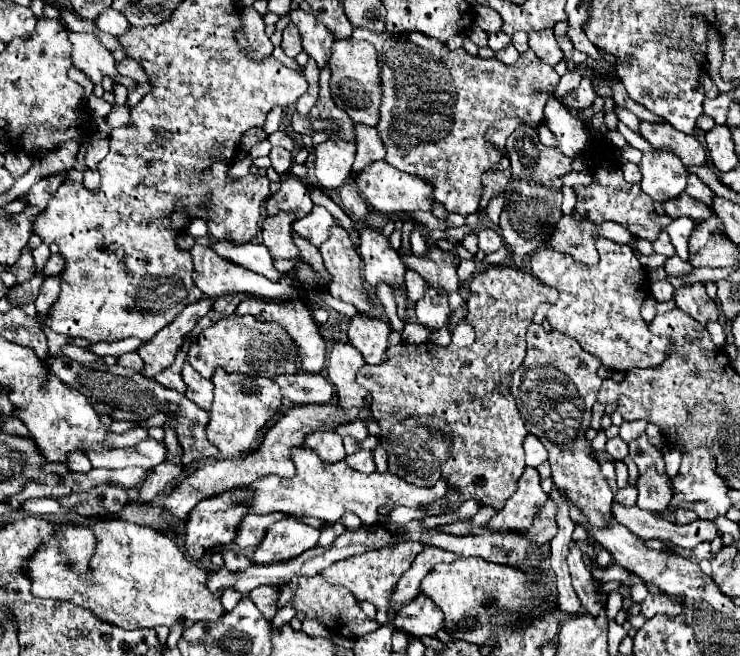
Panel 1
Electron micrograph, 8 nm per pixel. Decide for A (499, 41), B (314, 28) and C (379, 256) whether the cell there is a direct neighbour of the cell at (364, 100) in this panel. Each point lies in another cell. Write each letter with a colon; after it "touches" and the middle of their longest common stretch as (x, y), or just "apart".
A: apart
B: touches (330, 50)
C: apart

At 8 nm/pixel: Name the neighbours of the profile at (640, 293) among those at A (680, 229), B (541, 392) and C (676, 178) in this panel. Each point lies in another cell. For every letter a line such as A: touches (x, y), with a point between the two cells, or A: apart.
A: apart
B: touches (580, 345)
C: apart

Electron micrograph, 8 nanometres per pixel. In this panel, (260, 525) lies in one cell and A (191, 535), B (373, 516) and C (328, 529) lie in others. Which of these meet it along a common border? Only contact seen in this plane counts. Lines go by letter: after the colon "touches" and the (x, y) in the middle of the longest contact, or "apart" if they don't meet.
A: touches (238, 526)
B: touches (269, 513)
C: apart

